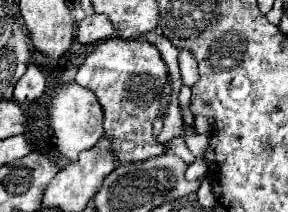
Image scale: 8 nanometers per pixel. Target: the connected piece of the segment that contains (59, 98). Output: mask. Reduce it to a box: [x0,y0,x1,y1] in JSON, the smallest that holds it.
[50,80,104,160]

